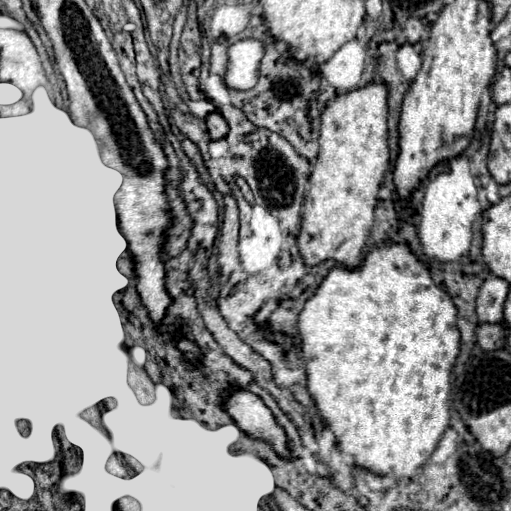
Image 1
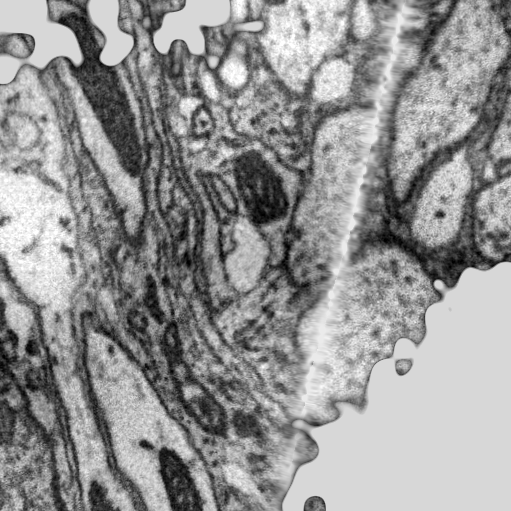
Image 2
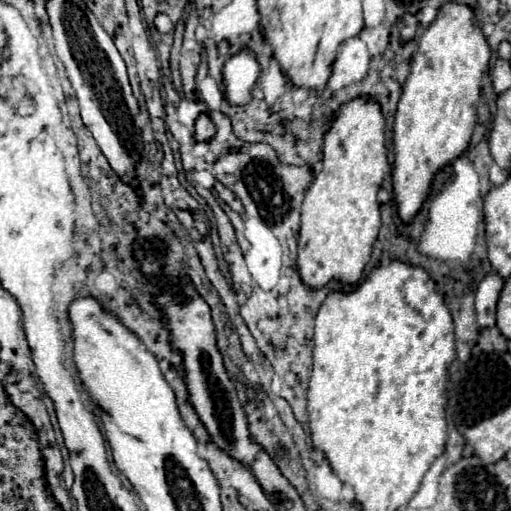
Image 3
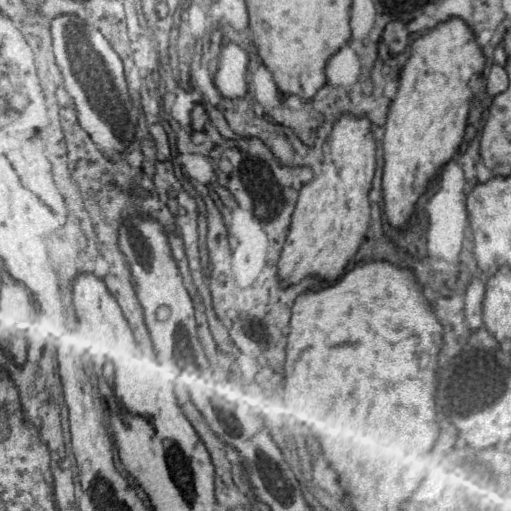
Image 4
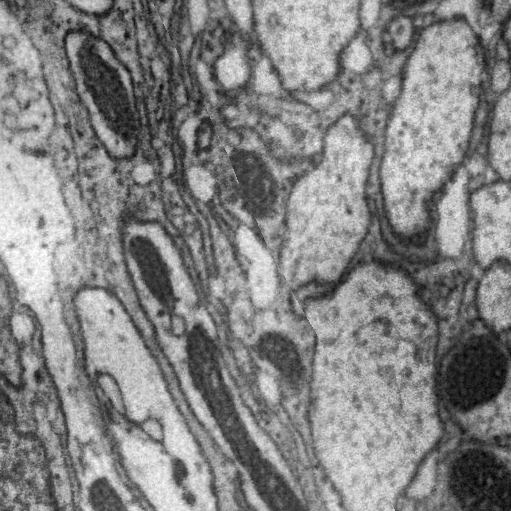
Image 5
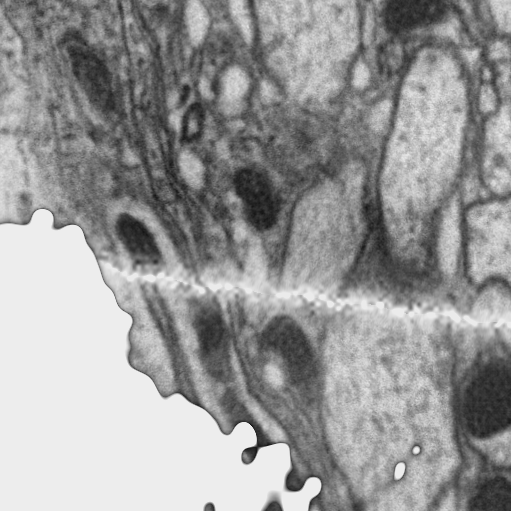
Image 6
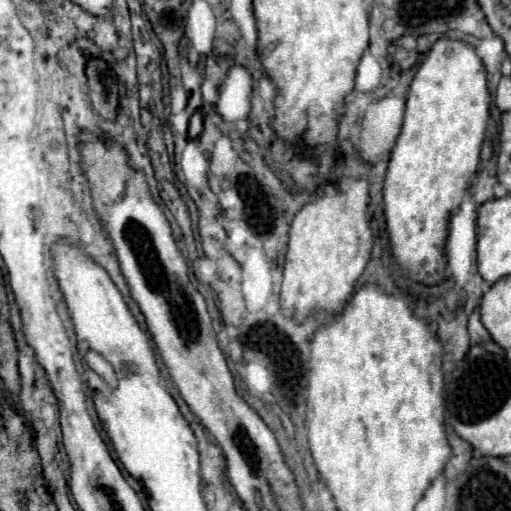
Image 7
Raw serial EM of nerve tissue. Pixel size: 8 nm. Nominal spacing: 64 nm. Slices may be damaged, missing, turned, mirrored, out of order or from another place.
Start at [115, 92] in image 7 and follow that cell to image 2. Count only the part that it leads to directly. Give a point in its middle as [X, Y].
[111, 121]

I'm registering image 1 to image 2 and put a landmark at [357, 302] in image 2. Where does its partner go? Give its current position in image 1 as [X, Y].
[365, 314]

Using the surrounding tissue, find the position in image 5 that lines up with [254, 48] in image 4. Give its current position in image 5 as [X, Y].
[258, 37]

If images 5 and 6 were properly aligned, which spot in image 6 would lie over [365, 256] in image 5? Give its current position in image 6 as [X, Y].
[362, 265]

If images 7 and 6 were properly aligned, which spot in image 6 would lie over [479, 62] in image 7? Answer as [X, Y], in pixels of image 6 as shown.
[459, 70]

